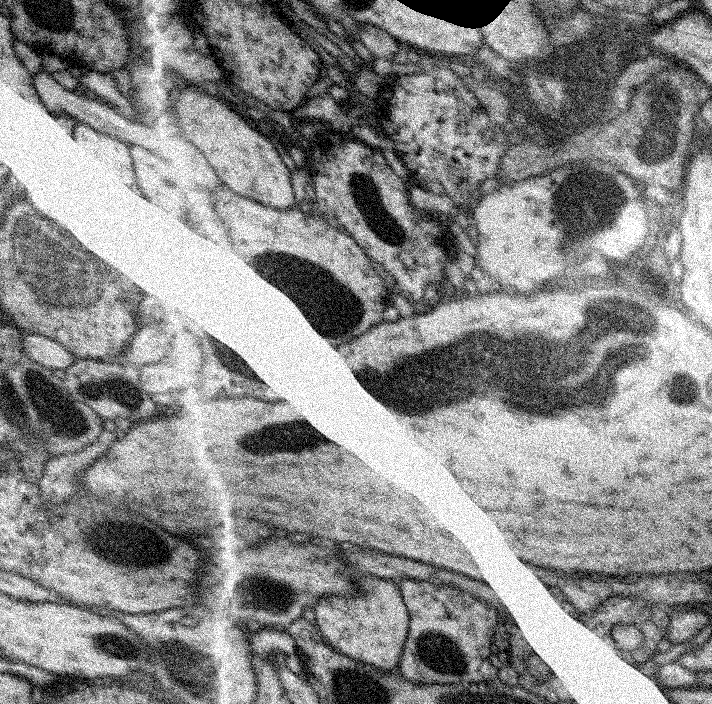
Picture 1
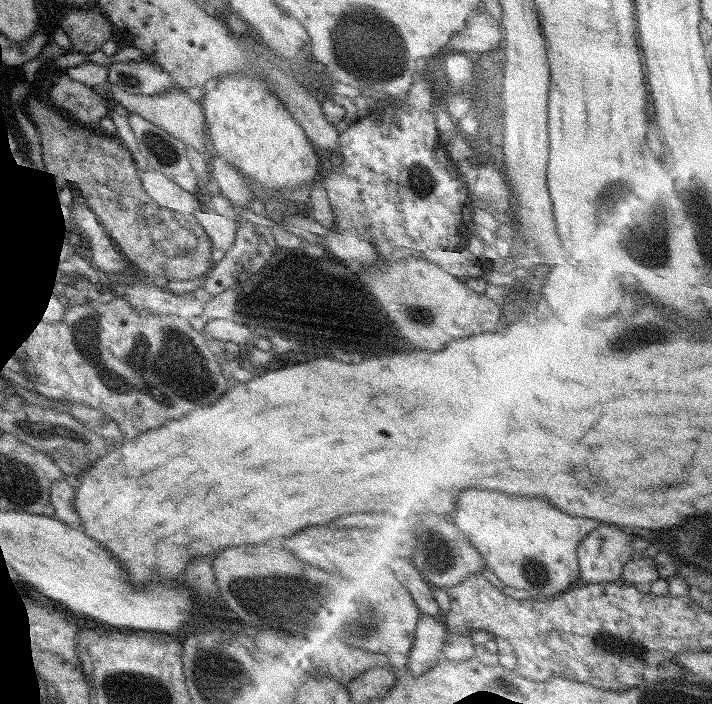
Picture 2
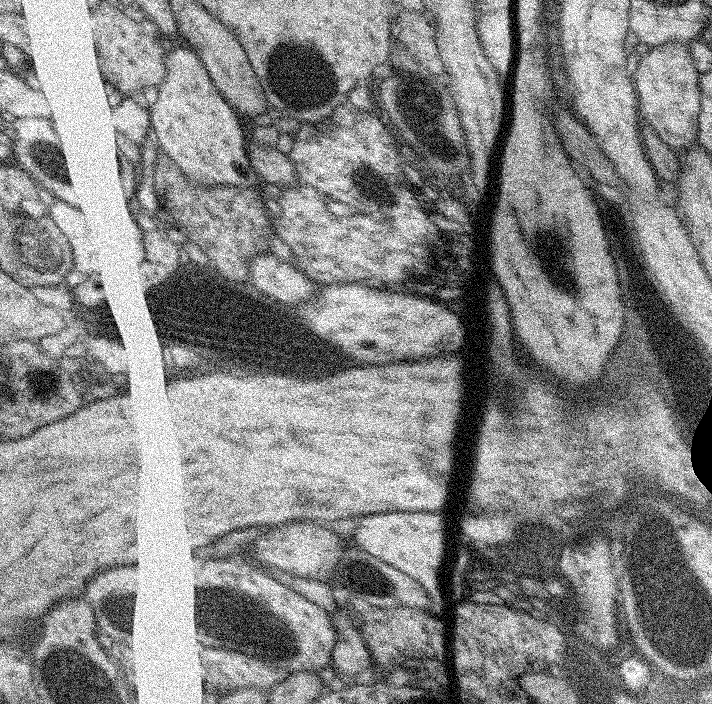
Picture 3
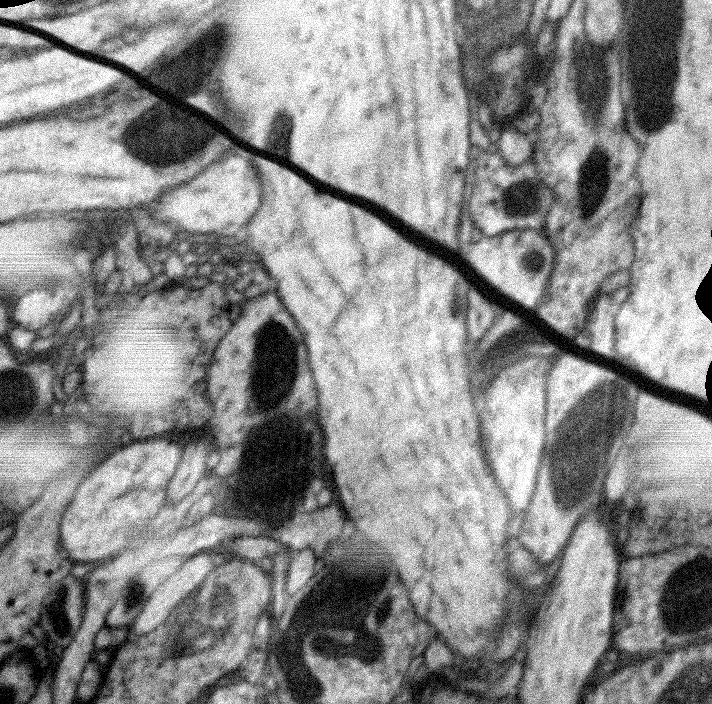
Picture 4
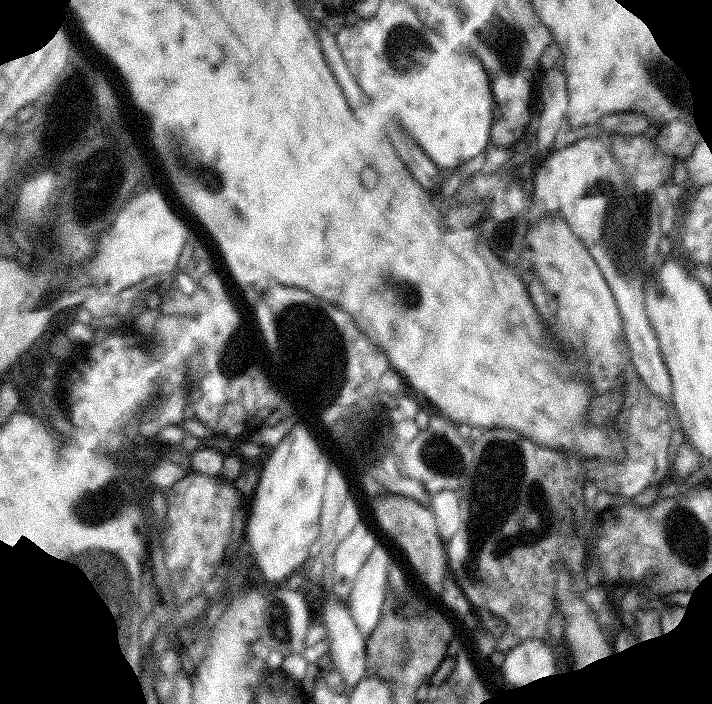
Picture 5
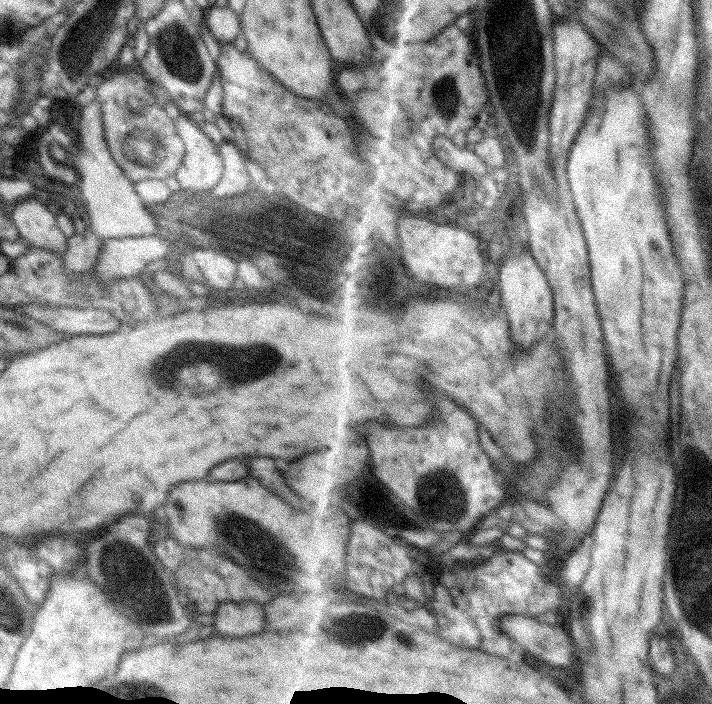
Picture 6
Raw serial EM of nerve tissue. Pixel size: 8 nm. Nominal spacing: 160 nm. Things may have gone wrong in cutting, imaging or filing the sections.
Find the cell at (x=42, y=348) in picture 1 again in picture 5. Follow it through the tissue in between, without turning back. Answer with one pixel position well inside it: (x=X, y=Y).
(x=444, y=504)

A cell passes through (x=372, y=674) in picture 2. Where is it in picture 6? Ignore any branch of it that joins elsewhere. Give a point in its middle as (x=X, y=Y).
(x=290, y=613)

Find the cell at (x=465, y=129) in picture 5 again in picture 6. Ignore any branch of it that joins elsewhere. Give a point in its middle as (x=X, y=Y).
(x=438, y=469)

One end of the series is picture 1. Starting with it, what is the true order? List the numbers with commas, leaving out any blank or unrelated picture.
1, 5, 4, 2, 3, 6

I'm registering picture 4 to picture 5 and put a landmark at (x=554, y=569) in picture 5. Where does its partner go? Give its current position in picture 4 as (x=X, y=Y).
(x=350, y=690)

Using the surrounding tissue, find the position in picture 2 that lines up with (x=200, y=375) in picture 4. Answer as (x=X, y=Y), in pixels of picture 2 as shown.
(x=379, y=233)

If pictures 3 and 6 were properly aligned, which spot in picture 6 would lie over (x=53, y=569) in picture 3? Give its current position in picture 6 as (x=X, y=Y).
(x=124, y=465)

